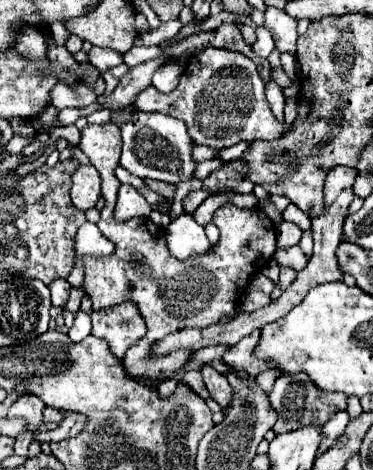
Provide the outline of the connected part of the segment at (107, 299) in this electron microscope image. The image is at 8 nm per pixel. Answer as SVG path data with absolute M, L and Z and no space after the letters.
M88 123L81 130L81 139L78 147L89 158L91 164L98 169L101 182L101 196L104 197L105 205L102 209L102 217L98 221L98 229L102 231L102 235L106 239L110 239L116 245L116 251L108 257L86 257L84 259L84 293L92 299L92 309L106 309L124 301L134 301L138 303L138 309L148 325L148 333L144 335L144 339L140 339L134 347L128 349L128 353L124 355L124 369L128 375L136 377L136 379L146 379L154 385L158 385L162 379L162 375L172 375L176 369L182 369L190 357L192 357L192 349L178 349L176 353L168 353L168 357L152 357L152 345L156 341L162 341L164 335L176 333L178 329L186 329L186 327L208 327L208 325L216 325L220 321L222 315L234 315L238 303L242 301L246 289L248 289L248 279L260 271L262 265L266 265L274 251L276 251L276 227L274 223L268 219L268 215L260 209L240 209L236 205L224 205L222 209L218 209L214 213L212 223L220 229L220 239L218 243L204 255L200 257L190 257L188 261L176 261L176 257L172 257L172 253L168 253L168 245L166 245L166 231L162 227L156 227L152 223L150 217L134 217L126 223L118 223L112 217L114 205L116 205L116 193L120 187L118 177L114 175L114 169L120 165L120 147L122 147L122 139L120 139L120 127L116 123L106 123L106 125L96 125Z

